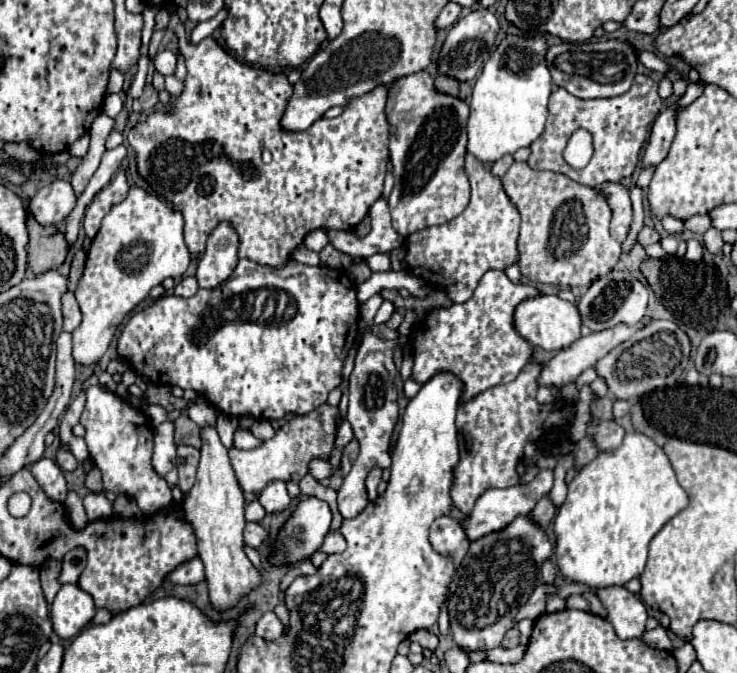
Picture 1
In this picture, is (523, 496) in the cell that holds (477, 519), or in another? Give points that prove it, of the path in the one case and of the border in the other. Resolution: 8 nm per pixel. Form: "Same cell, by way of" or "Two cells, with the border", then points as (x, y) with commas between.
Same cell, by way of (489, 504)

